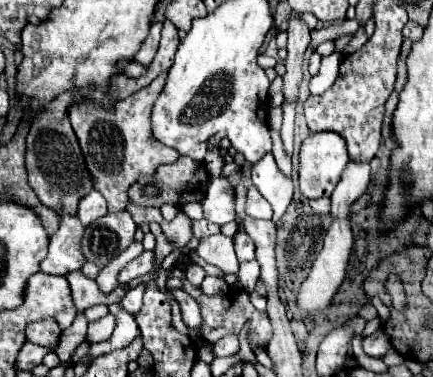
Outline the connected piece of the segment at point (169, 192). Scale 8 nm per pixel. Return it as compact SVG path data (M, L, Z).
M178 157L178 161L172 165L160 165L152 181L162 191L158 193L158 197L140 197L144 177L138 177L138 181L128 189L130 201L140 207L162 207L164 203L182 207L192 201L202 203L206 197L210 175L204 163L198 163L190 157Z

